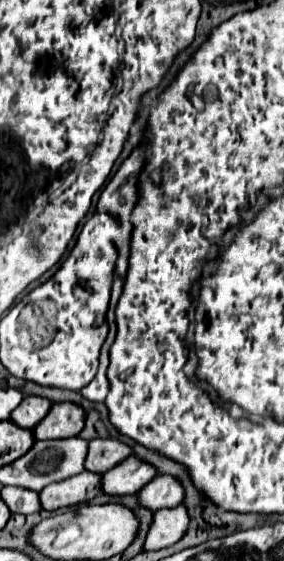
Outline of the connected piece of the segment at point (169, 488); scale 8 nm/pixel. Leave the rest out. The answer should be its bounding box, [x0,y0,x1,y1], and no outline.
[139,474,185,512]

